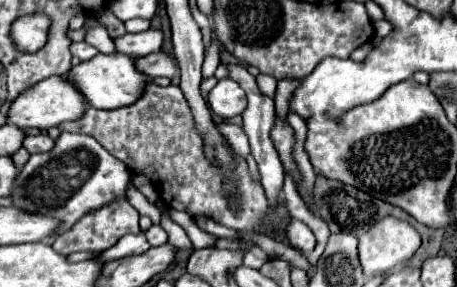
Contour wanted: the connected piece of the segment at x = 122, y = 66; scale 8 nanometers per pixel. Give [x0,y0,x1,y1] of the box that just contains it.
[66,53,148,109]

